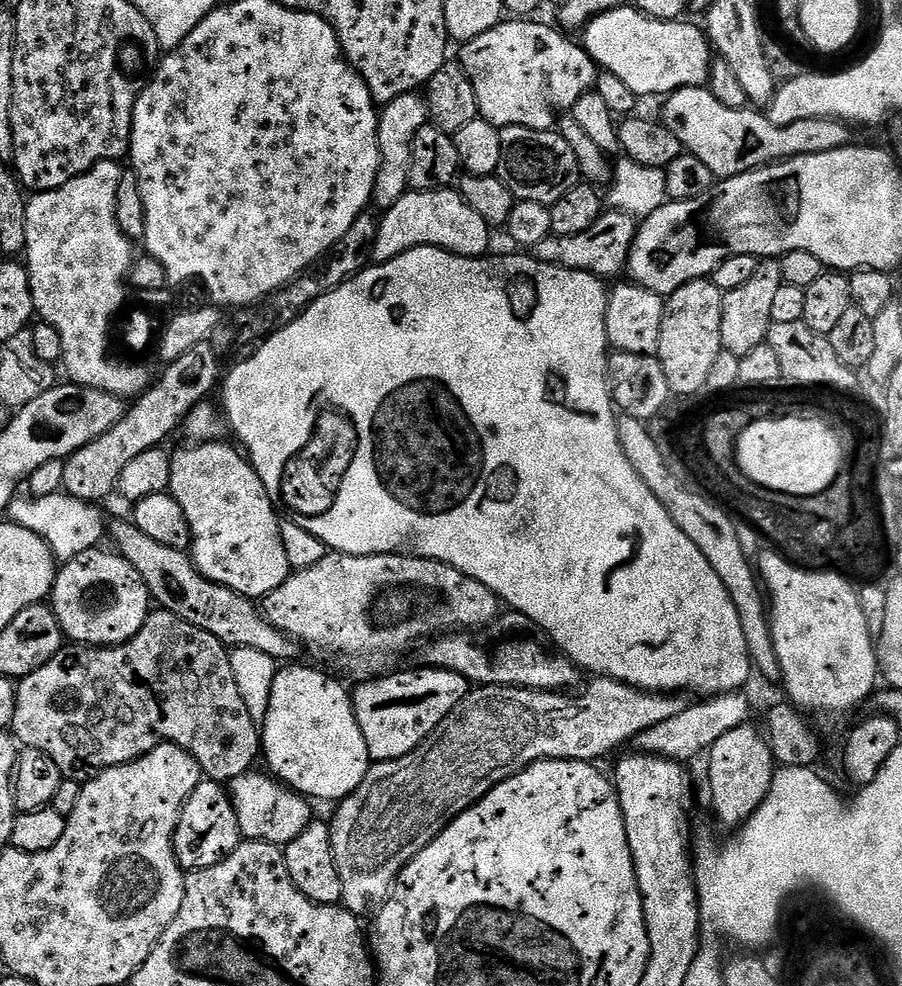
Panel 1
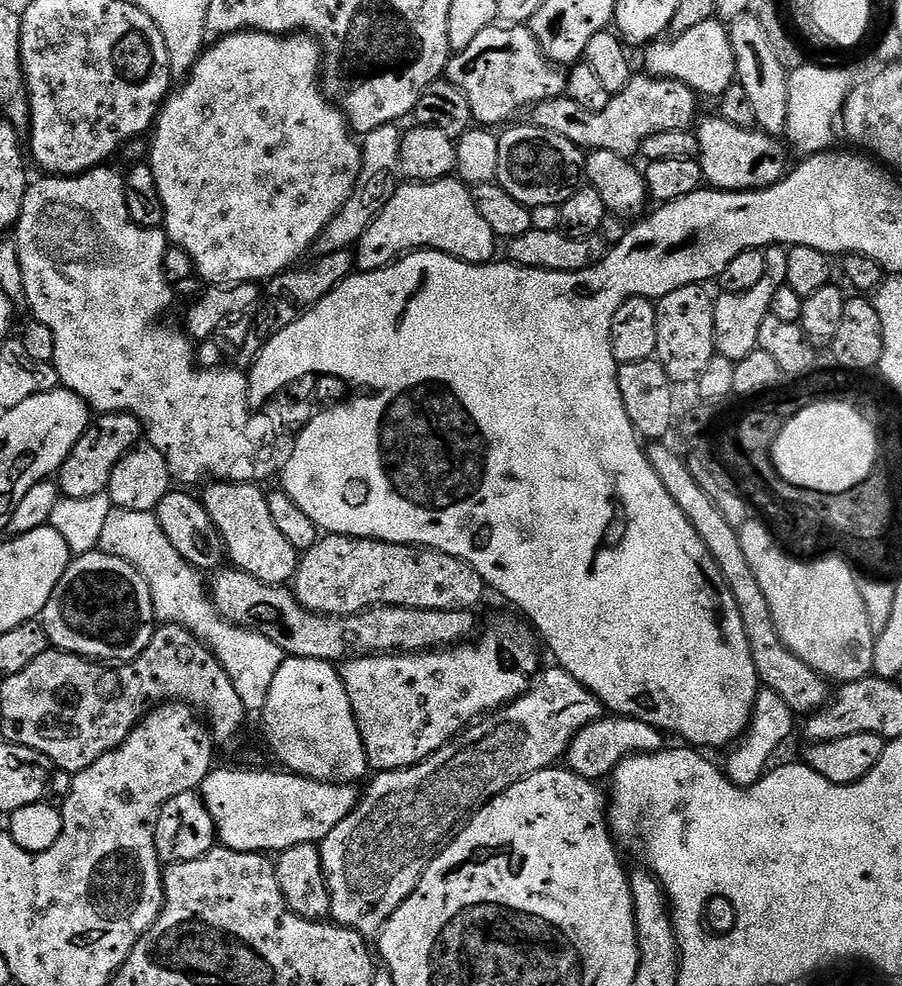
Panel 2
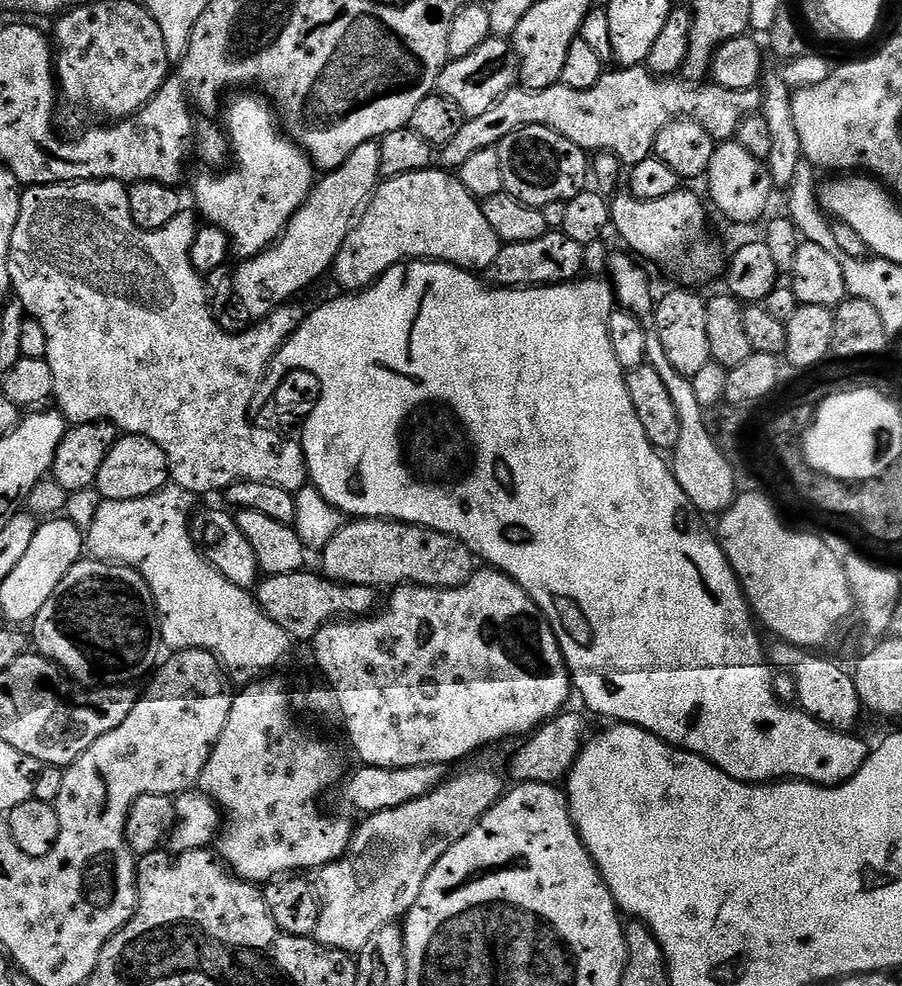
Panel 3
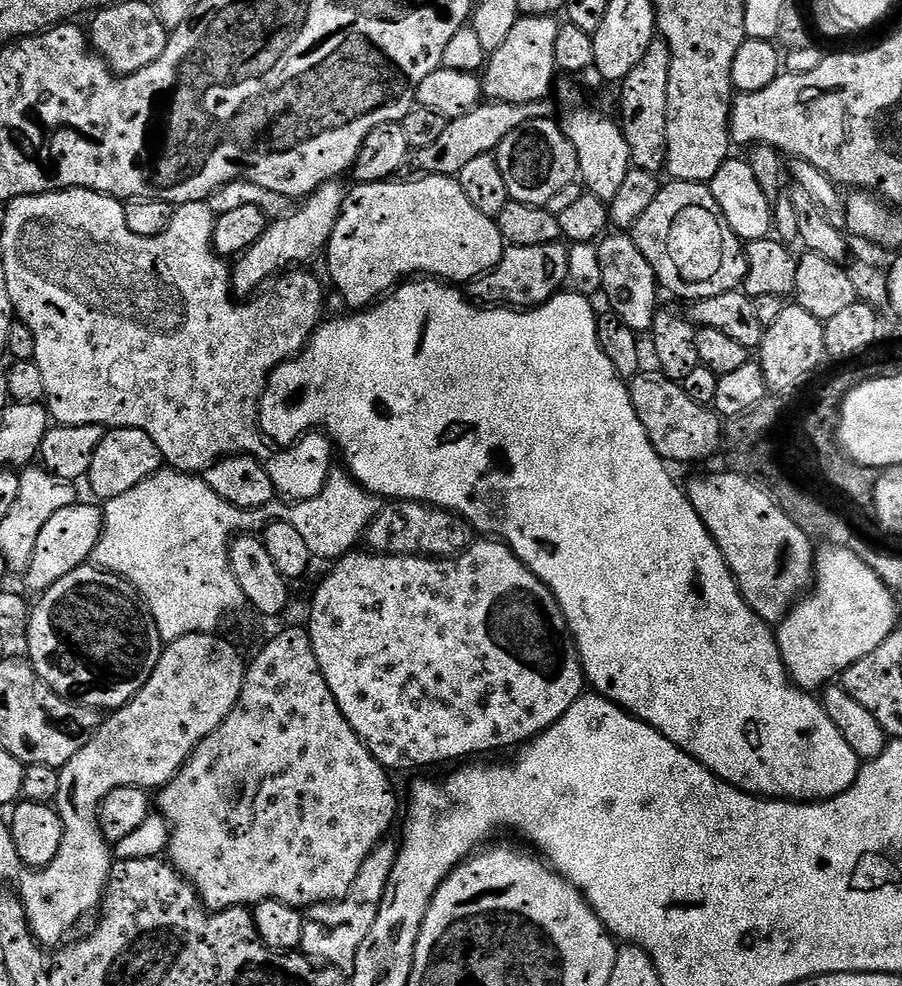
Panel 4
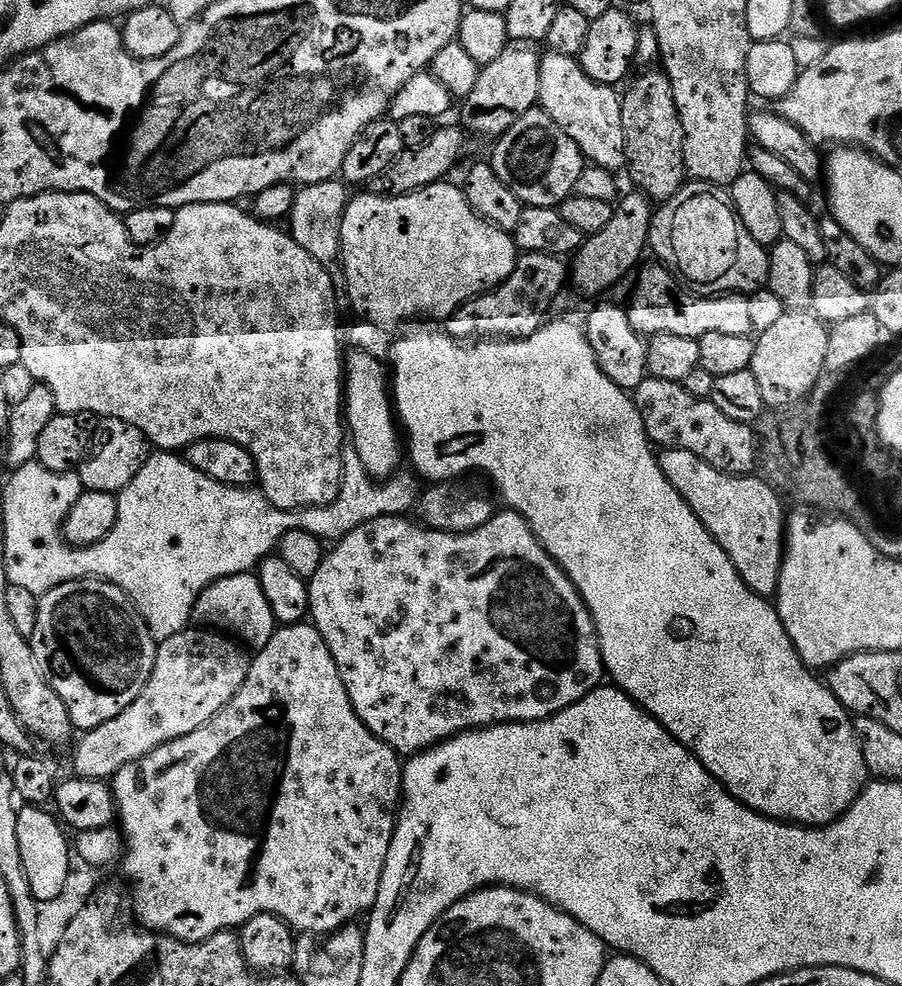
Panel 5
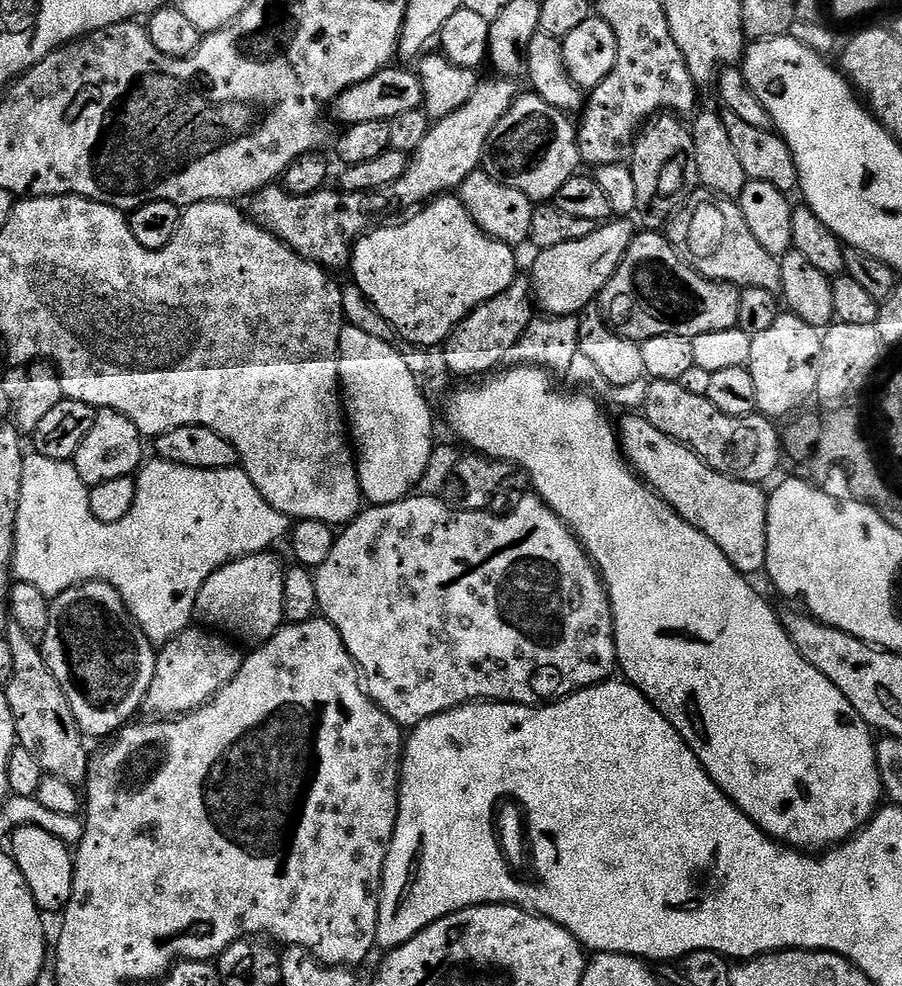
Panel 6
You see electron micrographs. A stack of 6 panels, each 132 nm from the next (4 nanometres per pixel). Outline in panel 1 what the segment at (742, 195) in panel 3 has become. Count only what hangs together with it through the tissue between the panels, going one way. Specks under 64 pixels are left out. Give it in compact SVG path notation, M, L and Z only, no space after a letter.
M706 86L680 88L671 93L663 104L664 125L678 134L678 142L682 142L685 153L702 158L702 162L710 166L713 177L716 178L737 176L793 156L826 154L830 150L849 147L850 144L849 125L843 120L811 116L781 126L768 119L763 111L753 110L751 107L722 106L722 102L718 102L718 98L714 98L714 94Z

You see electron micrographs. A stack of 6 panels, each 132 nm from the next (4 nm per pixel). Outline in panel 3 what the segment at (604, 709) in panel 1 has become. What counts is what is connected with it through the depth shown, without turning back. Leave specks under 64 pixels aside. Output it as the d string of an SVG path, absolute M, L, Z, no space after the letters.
M463 768L459 769L461 772L453 780L452 777L445 779L430 794L418 798L418 802L406 802L406 806L373 812L361 819L364 821L353 831L343 858L330 862L315 873L320 913L314 939L319 944L349 954L359 954L378 930L382 930L387 924L396 924L412 909L414 902L418 902L418 894L422 894L426 874L430 874L438 858L442 858L442 854L446 854L446 850L450 850L454 842L466 838L466 834L470 834L473 826L500 801L506 791L506 783L494 769Z

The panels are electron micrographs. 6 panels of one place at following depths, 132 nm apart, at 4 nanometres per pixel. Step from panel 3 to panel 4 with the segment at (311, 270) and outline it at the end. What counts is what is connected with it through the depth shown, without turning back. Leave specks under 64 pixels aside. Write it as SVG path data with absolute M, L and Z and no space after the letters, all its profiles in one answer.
M329 182L307 197L300 209L296 208L280 219L273 219L262 238L258 238L254 246L240 253L231 265L233 293L240 298L255 297L265 287L263 284L267 280L275 281L293 266L308 266L319 252L321 255L328 247L328 239L332 237L332 231L340 217L345 195L345 185Z

